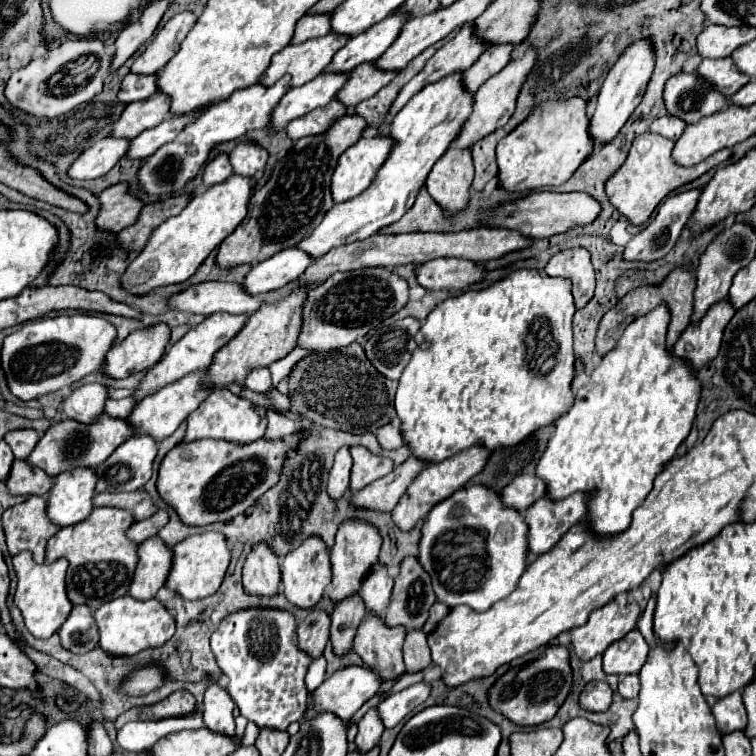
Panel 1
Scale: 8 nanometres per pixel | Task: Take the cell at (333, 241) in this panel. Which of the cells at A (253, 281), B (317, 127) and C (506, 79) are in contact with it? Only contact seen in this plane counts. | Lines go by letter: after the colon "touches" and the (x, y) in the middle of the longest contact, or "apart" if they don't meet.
A: touches (305, 252)
B: apart
C: touches (465, 119)

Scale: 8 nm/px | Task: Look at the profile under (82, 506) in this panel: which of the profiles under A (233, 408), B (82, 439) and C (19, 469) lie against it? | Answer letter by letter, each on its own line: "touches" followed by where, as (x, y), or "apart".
A: apart
B: touches (74, 468)
C: touches (50, 487)

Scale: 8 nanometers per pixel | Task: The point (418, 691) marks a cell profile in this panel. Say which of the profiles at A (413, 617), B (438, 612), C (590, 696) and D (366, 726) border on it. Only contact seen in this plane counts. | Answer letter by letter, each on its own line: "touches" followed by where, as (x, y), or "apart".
A: apart
B: apart
C: apart
D: touches (379, 718)

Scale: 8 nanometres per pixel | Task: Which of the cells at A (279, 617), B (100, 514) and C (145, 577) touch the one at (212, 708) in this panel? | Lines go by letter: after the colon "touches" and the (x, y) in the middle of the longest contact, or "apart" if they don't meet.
A: touches (230, 697)
B: apart
C: apart

